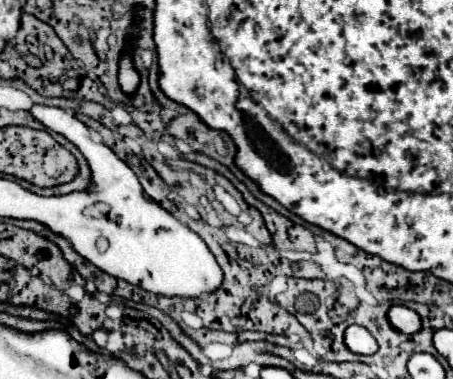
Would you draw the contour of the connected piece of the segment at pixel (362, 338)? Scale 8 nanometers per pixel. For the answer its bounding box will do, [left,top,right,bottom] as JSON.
[344,325,378,355]

